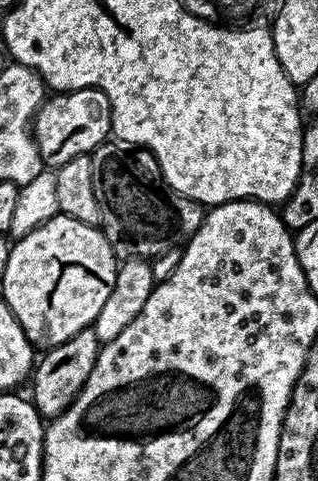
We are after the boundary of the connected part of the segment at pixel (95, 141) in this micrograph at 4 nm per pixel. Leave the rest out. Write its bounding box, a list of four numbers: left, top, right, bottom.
[31,88,113,167]

